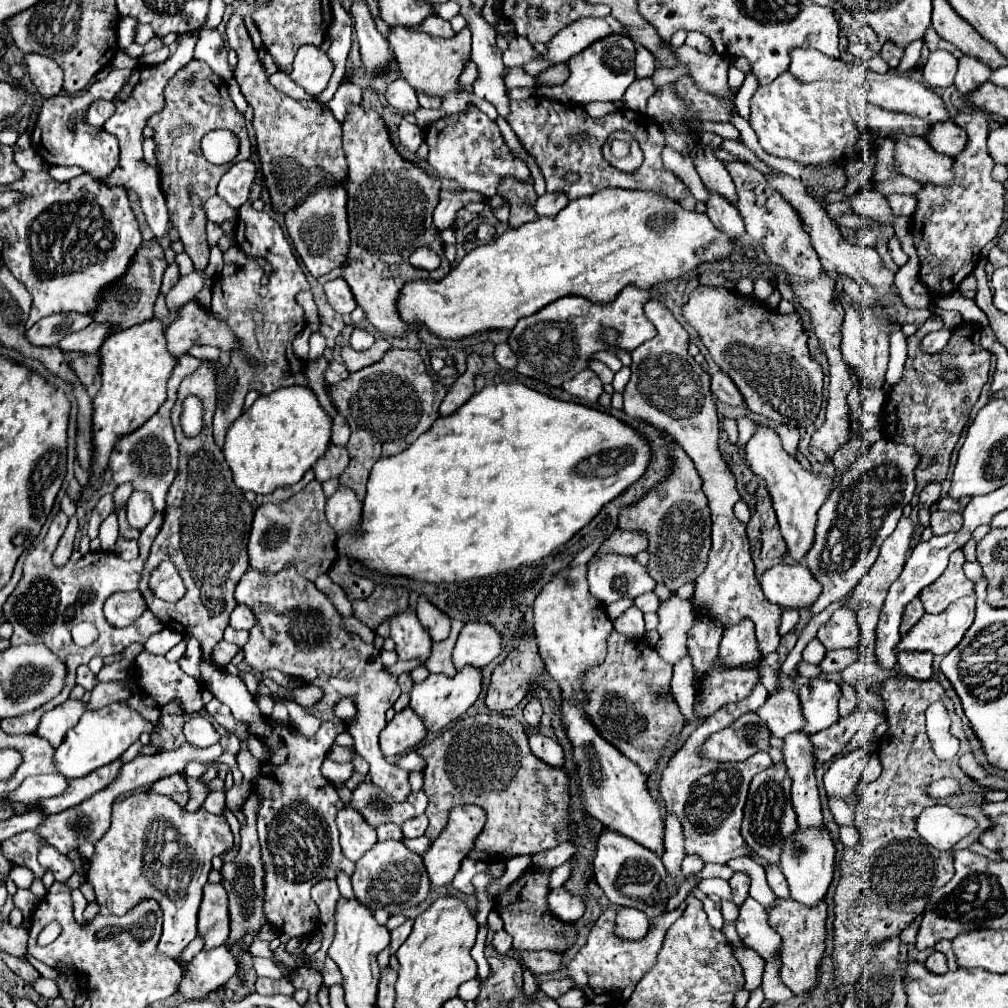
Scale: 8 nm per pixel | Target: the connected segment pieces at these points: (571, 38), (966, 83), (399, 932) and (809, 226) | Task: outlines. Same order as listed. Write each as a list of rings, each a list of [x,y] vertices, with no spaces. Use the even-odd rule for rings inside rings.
[[[610,15],[604,19],[580,19],[556,33],[556,37],[548,43],[548,51],[542,55],[540,61],[530,61],[530,65],[524,65],[522,69],[528,75],[538,75],[540,71],[548,69],[552,63],[564,63],[568,57],[580,53],[586,49],[586,45],[592,45],[594,41],[610,35],[610,33],[622,33],[628,35],[626,29]]]
[[[964,53],[958,59],[958,73],[956,73],[954,85],[960,91],[960,95],[974,91],[978,85],[986,83],[988,77],[990,77],[990,67],[982,59],[972,57],[968,53]]]
[[[412,919],[404,921],[398,929],[394,929],[394,931],[392,931],[392,941],[390,941],[390,945],[388,945],[388,951],[394,953],[394,951],[402,945],[402,941],[410,935],[410,931],[412,931]]]
[[[772,171],[768,177],[768,185],[772,189],[776,189],[800,215],[800,221],[804,225],[804,231],[810,235],[810,241],[822,261],[822,267],[824,271],[836,271],[840,275],[846,275],[846,277],[852,277],[854,281],[858,283],[872,283],[876,287],[876,291],[880,295],[886,295],[886,293],[894,293],[890,289],[892,285],[892,271],[888,271],[878,253],[876,253],[876,247],[860,247],[860,245],[852,245],[852,243],[846,243],[842,239],[842,233],[838,229],[838,225],[828,217],[828,213],[822,209],[822,205],[818,205],[816,199],[812,199],[804,189],[802,189],[802,181],[796,181],[792,179],[790,175],[786,173],[780,173],[780,171]]]

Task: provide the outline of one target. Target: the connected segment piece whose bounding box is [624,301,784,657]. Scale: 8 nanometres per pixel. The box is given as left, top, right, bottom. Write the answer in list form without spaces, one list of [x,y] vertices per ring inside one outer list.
[[[648,301],[648,307],[650,309],[646,309],[646,315],[658,329],[656,399],[624,399],[624,411],[632,417],[642,417],[652,425],[664,429],[688,453],[702,477],[702,487],[712,511],[712,549],[708,555],[708,567],[696,581],[692,599],[694,613],[698,617],[720,623],[722,629],[750,619],[756,627],[760,653],[762,657],[766,657],[780,643],[778,627],[784,609],[762,597],[762,591],[756,585],[746,525],[740,523],[732,513],[732,507],[736,501],[740,501],[740,495],[736,491],[734,475],[726,469],[718,451],[718,415],[714,395],[710,391],[710,375],[694,361],[694,357],[688,355],[688,331],[674,319],[674,315],[658,301]]]

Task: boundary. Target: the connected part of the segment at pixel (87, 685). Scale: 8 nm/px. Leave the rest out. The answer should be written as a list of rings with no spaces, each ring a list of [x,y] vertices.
[[[80,665],[78,671],[76,671],[76,681],[86,689],[86,691],[92,691],[92,687],[96,685],[96,677],[94,673],[88,669],[88,665]]]

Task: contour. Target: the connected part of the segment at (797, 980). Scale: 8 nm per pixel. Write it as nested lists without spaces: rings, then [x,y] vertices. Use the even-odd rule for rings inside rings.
[[[776,897],[776,901],[766,909],[768,925],[782,937],[782,945],[778,951],[778,959],[782,961],[780,979],[794,995],[800,995],[800,997],[810,995],[812,987],[818,985],[818,967],[826,949],[826,911],[824,909],[828,907],[824,903],[826,903],[824,899],[818,901],[818,905],[812,907],[812,909],[818,907],[818,911],[812,911],[810,907],[794,899]]]

